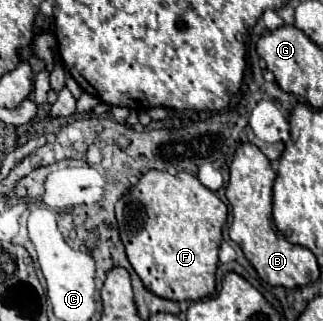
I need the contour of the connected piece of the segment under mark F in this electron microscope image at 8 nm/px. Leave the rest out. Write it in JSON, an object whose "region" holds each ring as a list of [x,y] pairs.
{"region":[[[147,171],[115,203],[115,215],[127,259],[145,289],[171,301],[197,301],[215,291],[217,251],[227,207],[195,175]]]}

